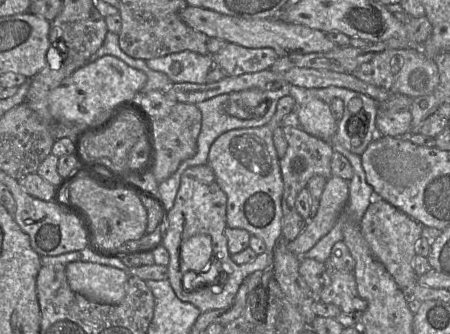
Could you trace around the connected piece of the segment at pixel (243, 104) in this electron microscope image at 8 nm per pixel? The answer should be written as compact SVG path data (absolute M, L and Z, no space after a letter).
M258 88L230 93L226 103L226 113L239 119L261 118L266 112L267 99Z

